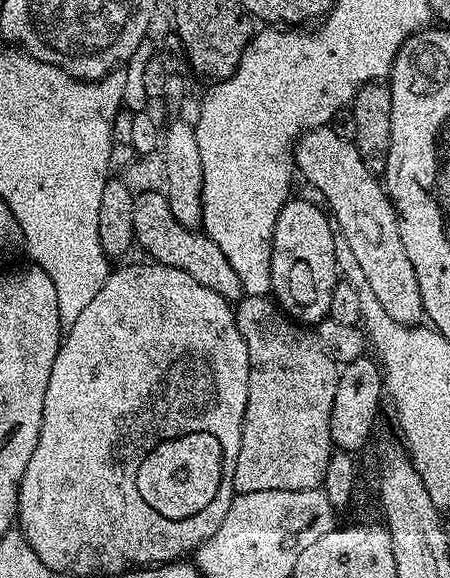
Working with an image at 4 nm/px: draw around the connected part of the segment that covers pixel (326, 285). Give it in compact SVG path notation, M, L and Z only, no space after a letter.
M288 199L277 215L271 238L271 292L279 307L304 326L328 319L327 311L335 300L335 283L339 280L339 268L335 265L337 232L328 213L320 208L311 200Z

